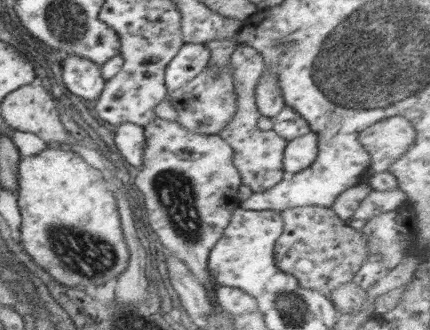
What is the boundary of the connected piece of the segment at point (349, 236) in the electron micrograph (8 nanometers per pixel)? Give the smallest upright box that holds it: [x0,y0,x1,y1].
[274,206,368,299]

